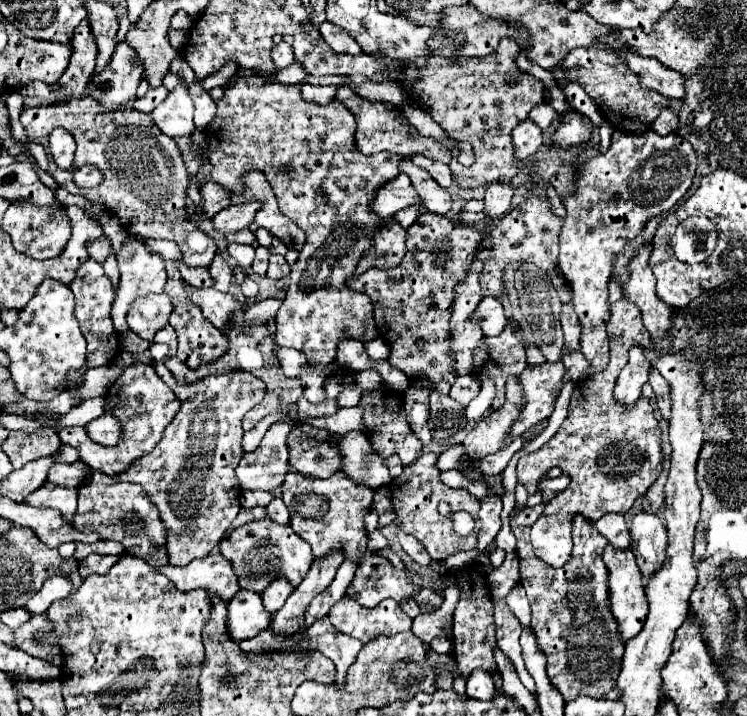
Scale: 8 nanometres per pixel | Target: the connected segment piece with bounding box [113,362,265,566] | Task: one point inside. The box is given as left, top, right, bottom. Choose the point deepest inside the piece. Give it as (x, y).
(190, 475)

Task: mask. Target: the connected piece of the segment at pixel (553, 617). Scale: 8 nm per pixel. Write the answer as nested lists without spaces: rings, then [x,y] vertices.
[[[540,503],[517,514],[517,518],[511,520],[511,530],[517,538],[517,556],[521,562],[519,582],[533,610],[531,628],[547,654],[547,676],[565,700],[577,696],[617,700],[619,690],[615,690],[615,680],[623,658],[623,646],[619,646],[615,618],[611,618],[609,610],[609,576],[601,558],[607,540],[597,530],[591,530],[591,524],[581,514],[575,514],[573,554],[569,562],[561,568],[547,566],[535,556],[529,540],[529,528],[542,515],[544,505]]]

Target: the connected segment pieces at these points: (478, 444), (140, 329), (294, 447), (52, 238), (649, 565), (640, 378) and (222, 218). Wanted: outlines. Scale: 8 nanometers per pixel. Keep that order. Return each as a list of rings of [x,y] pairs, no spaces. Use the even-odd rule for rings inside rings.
[[[517,378],[507,380],[507,400],[505,404],[491,412],[487,418],[477,422],[473,430],[465,436],[463,446],[471,458],[483,458],[503,448],[503,438],[507,438],[507,430],[519,414],[519,406],[523,406],[523,394],[519,394]]]
[[[161,294],[137,298],[131,304],[131,314],[127,314],[129,330],[133,330],[143,340],[153,340],[155,332],[167,326],[171,316],[171,304],[167,300],[161,300]]]
[[[301,424],[291,430],[287,444],[291,450],[291,468],[299,470],[301,474],[329,478],[343,466],[339,442],[335,442],[335,434],[329,430]]]
[[[9,206],[9,210],[3,216],[3,230],[11,236],[13,248],[17,252],[23,252],[37,260],[47,260],[59,256],[59,250],[63,250],[63,244],[67,244],[67,238],[71,236],[69,218],[65,214],[63,206],[57,208],[35,208],[35,206]]]
[[[637,514],[631,524],[631,550],[645,578],[653,578],[653,574],[663,566],[665,546],[667,530],[663,522],[655,514]]]
[[[632,347],[629,350],[629,362],[621,370],[617,384],[615,384],[615,392],[613,392],[615,400],[621,406],[631,408],[639,402],[641,388],[647,382],[647,370],[649,370],[649,362],[647,362],[647,358],[643,358],[641,348]]]
[[[255,202],[241,204],[241,206],[231,206],[227,210],[221,210],[211,222],[213,222],[213,228],[221,234],[239,232],[253,222],[253,216],[255,216],[257,210],[259,210],[259,204],[255,204]]]

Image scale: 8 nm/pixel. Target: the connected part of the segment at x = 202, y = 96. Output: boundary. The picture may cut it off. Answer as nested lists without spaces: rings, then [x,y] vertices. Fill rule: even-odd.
[[[193,84],[189,88],[189,92],[191,92],[191,98],[195,102],[195,126],[197,126],[197,130],[203,130],[211,122],[211,118],[215,118],[217,106],[199,84]]]

